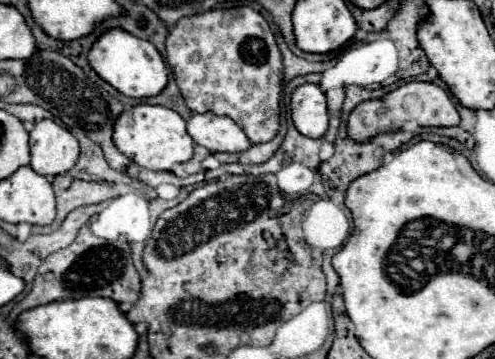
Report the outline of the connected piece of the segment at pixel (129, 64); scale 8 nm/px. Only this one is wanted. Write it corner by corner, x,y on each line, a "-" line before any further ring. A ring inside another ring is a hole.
123,29
105,31
97,39
93,49
89,51
89,63
99,73
101,79
105,79
117,91
121,91
123,95
133,97
133,99
155,97
169,83
167,65
165,65
161,53
155,49
155,45
145,41
145,39
139,39
139,37
135,37

